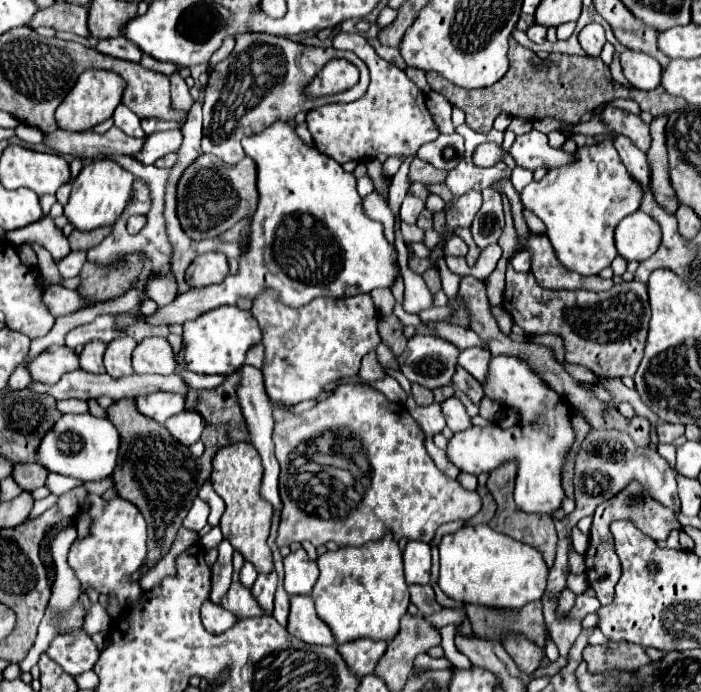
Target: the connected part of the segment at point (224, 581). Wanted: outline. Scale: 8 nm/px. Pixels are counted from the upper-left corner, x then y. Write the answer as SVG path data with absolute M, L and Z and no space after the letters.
M223 540L219 544L217 562L211 566L211 596L209 596L209 600L213 600L215 604L221 604L221 598L225 596L225 592L231 586L231 576L233 576L231 558L233 558L233 546L229 546L229 542Z

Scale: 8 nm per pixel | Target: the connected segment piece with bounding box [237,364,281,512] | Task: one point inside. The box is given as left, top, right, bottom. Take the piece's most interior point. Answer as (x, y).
(256, 408)

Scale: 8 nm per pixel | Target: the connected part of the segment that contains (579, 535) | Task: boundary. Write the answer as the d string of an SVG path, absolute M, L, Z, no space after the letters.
M577 526L571 528L571 536L573 536L573 548L575 548L575 552L583 554L587 550L587 546L589 546L589 536L583 534Z

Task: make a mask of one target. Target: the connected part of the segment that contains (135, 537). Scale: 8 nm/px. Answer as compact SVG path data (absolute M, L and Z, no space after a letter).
M89 496L87 504L89 516L93 518L91 532L87 538L73 542L69 552L69 564L75 570L77 578L81 580L83 592L87 586L97 588L101 594L115 592L121 608L127 608L141 596L141 586L131 582L129 576L143 564L147 556L145 520L137 506L129 504L127 500L121 500L119 496L115 496L109 502L103 500L101 496Z

